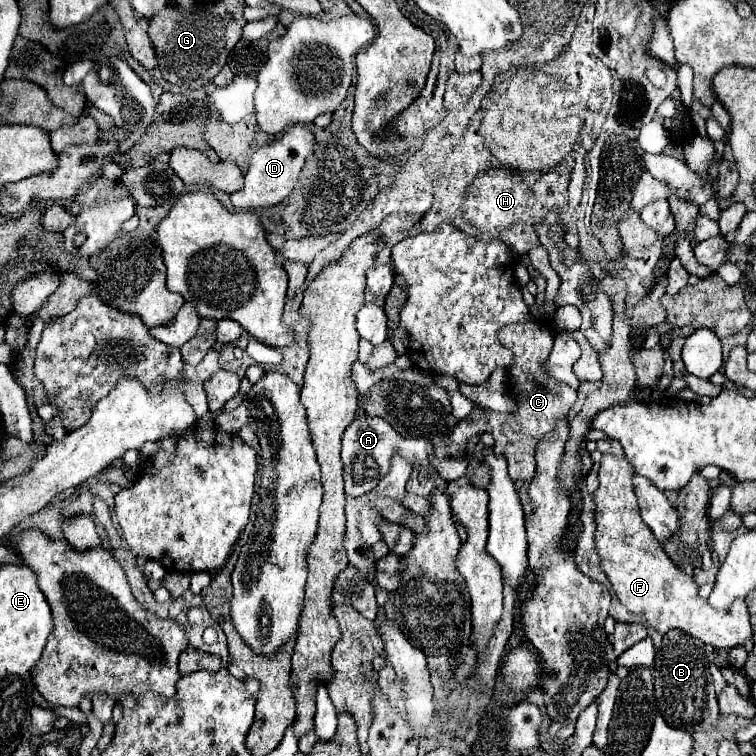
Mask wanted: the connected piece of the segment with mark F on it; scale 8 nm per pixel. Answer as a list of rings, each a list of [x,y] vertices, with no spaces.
[[[603,454],[599,462],[599,490],[595,492],[595,544],[601,556],[601,568],[621,604],[637,616],[645,614],[645,622],[661,634],[679,628],[715,648],[731,650],[745,646],[753,638],[745,600],[735,600],[729,608],[717,610],[709,606],[707,600],[699,598],[699,586],[695,580],[671,562],[653,532],[641,520],[637,496],[633,494],[633,474],[635,470],[625,456]]]

